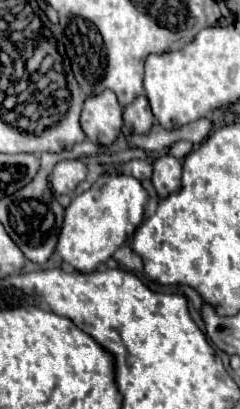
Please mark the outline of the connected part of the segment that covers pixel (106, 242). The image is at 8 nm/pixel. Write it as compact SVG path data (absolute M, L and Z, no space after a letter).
M123 172L101 174L89 190L75 196L65 208L65 220L55 250L75 270L93 272L95 268L105 264L107 258L111 258L113 252L123 246L125 240L137 230L137 226L145 218L147 202L149 194L137 178Z

